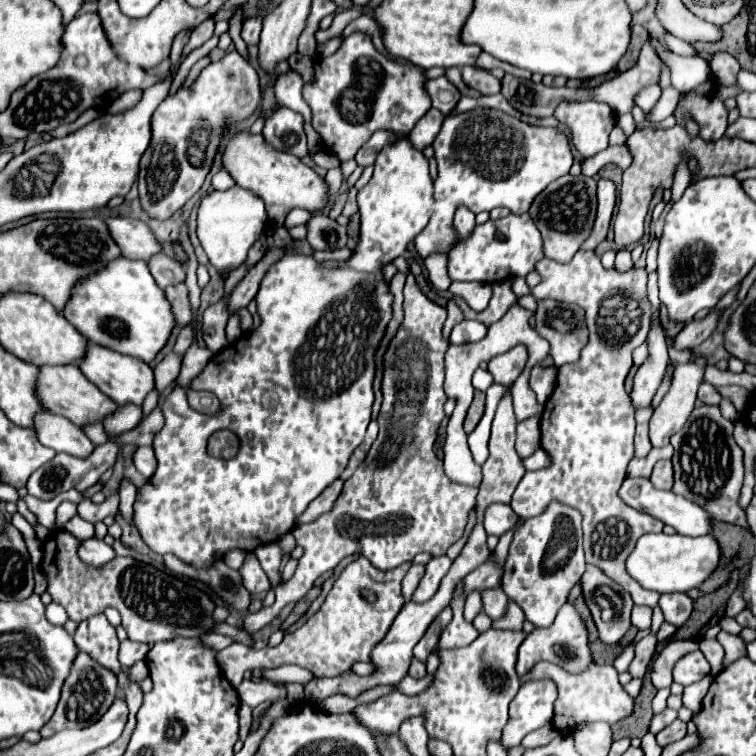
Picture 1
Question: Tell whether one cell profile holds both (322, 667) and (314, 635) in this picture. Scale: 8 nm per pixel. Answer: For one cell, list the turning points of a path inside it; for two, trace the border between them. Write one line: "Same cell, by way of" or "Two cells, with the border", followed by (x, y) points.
Same cell, by way of (313, 652)

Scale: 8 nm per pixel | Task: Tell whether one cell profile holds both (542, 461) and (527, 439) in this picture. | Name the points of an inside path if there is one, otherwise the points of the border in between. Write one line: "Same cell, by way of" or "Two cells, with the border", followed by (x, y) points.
Two cells, with the border (523, 460), (527, 459), (528, 457), (530, 457), (530, 455), (533, 455), (539, 448), (541, 448)

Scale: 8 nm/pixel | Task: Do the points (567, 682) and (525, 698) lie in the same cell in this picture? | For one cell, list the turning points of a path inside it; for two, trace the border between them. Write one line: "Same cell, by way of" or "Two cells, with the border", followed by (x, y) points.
Two cells, with the border (521, 686), (530, 681), (544, 680), (545, 678), (555, 682), (557, 685), (557, 699), (553, 706), (551, 723)

